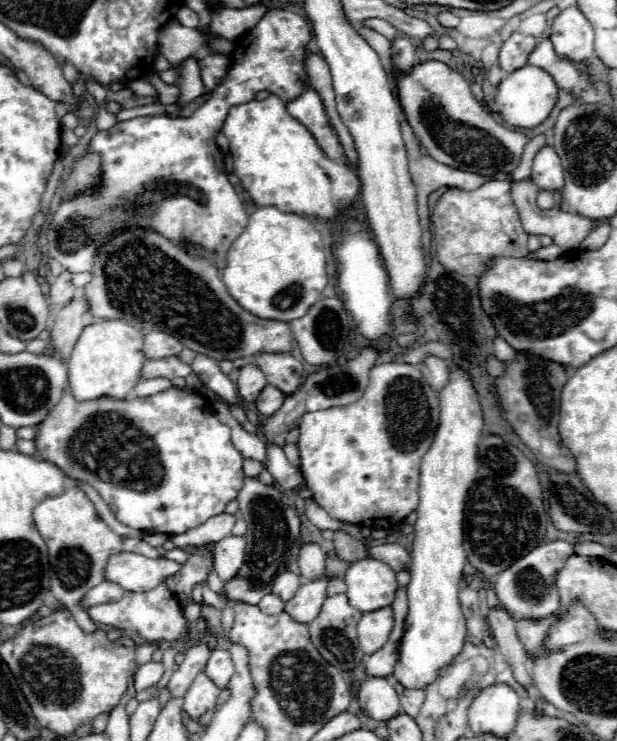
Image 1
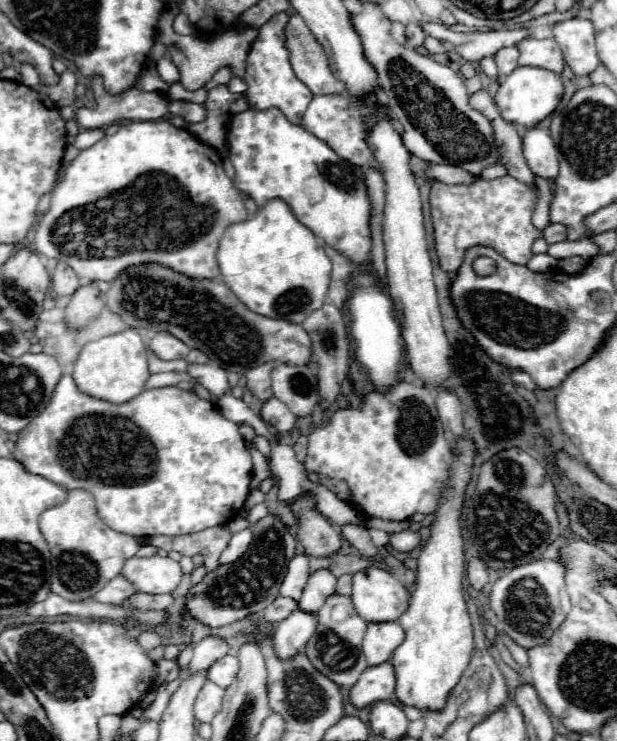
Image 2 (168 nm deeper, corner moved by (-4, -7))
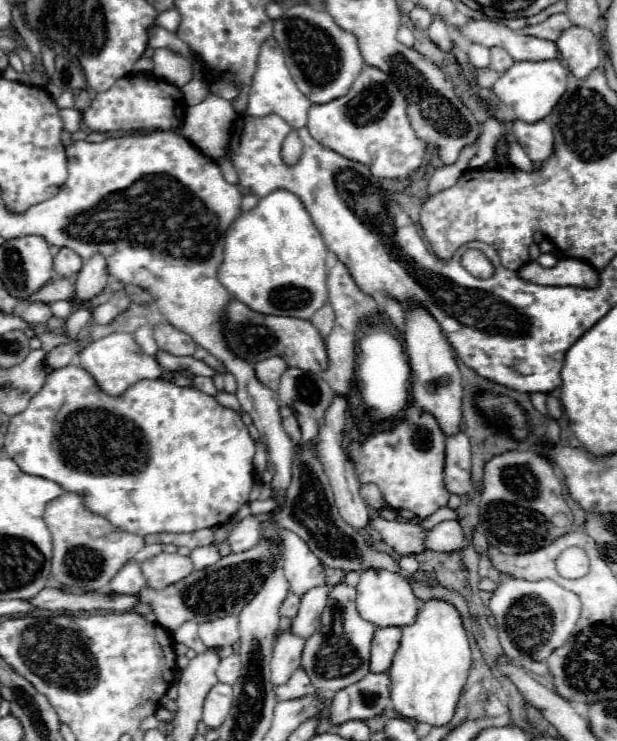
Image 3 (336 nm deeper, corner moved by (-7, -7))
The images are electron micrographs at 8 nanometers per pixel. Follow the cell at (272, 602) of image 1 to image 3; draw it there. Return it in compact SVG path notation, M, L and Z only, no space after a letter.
M288 594L288 598L284 600L284 604L282 604L282 608L280 608L280 614L282 616L286 616L286 618L294 618L296 616L296 612L298 612L298 606L300 606L300 596L296 596L296 594Z

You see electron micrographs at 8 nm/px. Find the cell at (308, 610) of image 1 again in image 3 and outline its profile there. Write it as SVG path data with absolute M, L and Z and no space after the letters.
M286 632L280 634L274 646L274 656L272 656L272 684L280 686L284 684L296 668L300 668L300 656L302 656L304 640Z

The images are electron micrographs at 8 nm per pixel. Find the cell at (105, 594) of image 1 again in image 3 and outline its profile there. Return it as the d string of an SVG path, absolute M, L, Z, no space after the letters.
M130 560L108 584L114 594L138 594L142 588L146 588L146 580L136 560Z

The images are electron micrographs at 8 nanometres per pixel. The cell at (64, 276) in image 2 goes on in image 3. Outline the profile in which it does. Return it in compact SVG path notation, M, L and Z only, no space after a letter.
M62 248L56 256L54 256L54 270L56 274L70 278L74 274L78 274L82 268L82 260L80 256L76 256L76 252L72 252L70 248Z

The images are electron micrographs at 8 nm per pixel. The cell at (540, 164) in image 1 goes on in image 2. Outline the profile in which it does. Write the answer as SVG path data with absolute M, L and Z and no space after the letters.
M529 128L523 132L523 154L531 172L537 176L551 182L559 176L557 146L553 144L547 128Z

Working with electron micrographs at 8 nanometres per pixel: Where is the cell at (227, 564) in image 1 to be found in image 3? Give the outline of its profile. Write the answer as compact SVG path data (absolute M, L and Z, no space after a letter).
M246 516L232 528L228 540L230 540L232 552L244 552L244 550L256 546L260 542L260 538L262 538L260 522L256 520L256 516Z

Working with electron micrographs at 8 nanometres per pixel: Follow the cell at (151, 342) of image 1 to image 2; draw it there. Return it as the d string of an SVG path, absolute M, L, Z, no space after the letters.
M157 332L149 342L149 350L161 360L177 360L185 358L191 348L181 340L177 340L175 336L171 336L169 332Z

